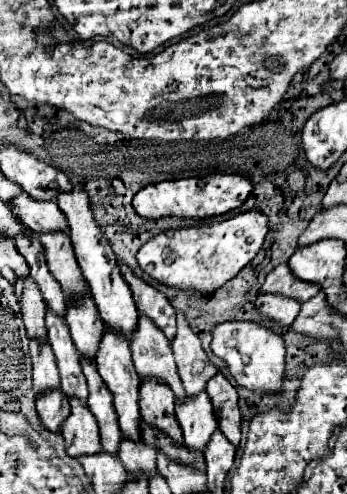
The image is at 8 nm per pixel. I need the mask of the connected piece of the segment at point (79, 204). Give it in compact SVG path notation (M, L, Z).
M80 186L72 188L70 192L60 190L60 194L56 196L56 204L60 206L64 216L68 218L70 236L72 236L72 244L74 244L78 264L82 268L82 274L84 274L86 282L90 284L92 298L94 298L94 302L100 310L100 316L102 316L104 324L114 328L116 332L124 334L126 338L132 338L132 334L136 330L136 322L138 322L138 310L136 310L136 304L132 300L130 286L120 274L116 256L112 254L112 248L108 246L108 238L104 238L104 230L100 230L100 226L96 226L96 220L94 220L92 208L90 208L90 198L88 198L86 190L80 188Z

